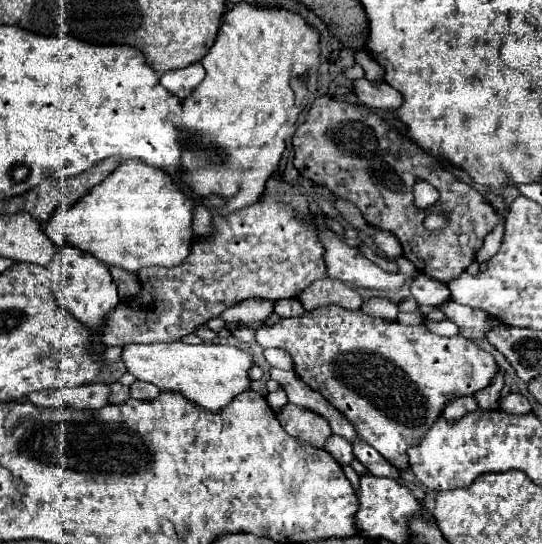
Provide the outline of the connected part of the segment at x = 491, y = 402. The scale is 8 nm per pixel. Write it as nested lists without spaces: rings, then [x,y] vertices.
[[[503,369],[497,371],[493,381],[475,393],[475,399],[479,403],[479,409],[499,409],[499,393],[503,387]]]

